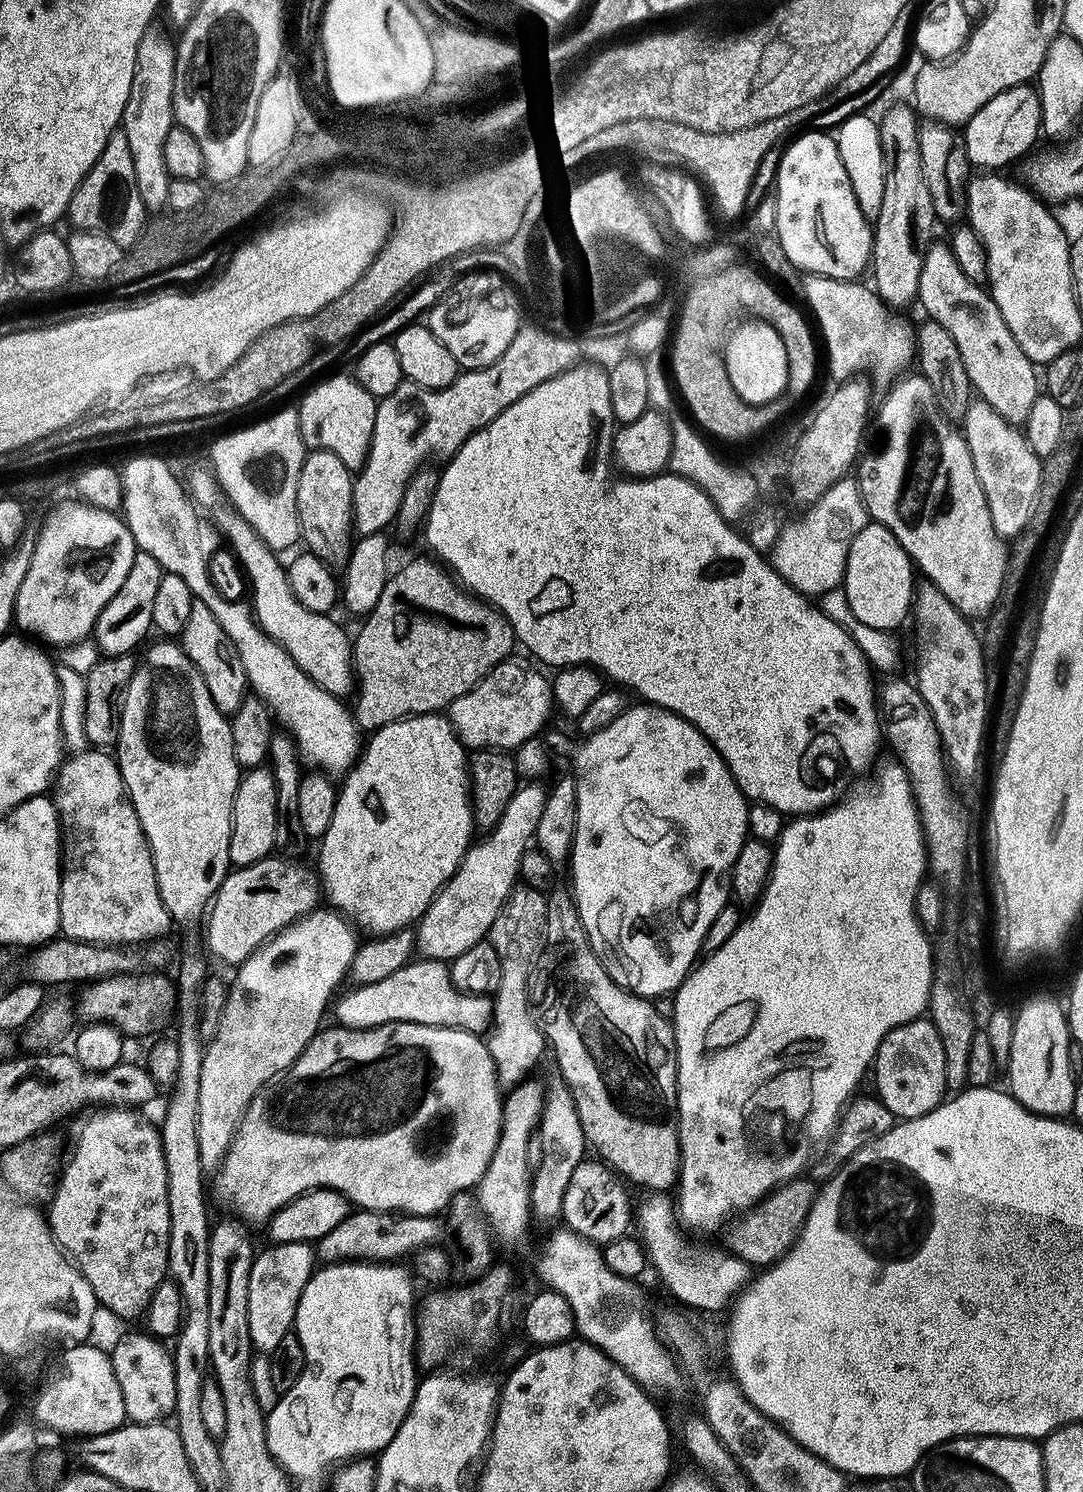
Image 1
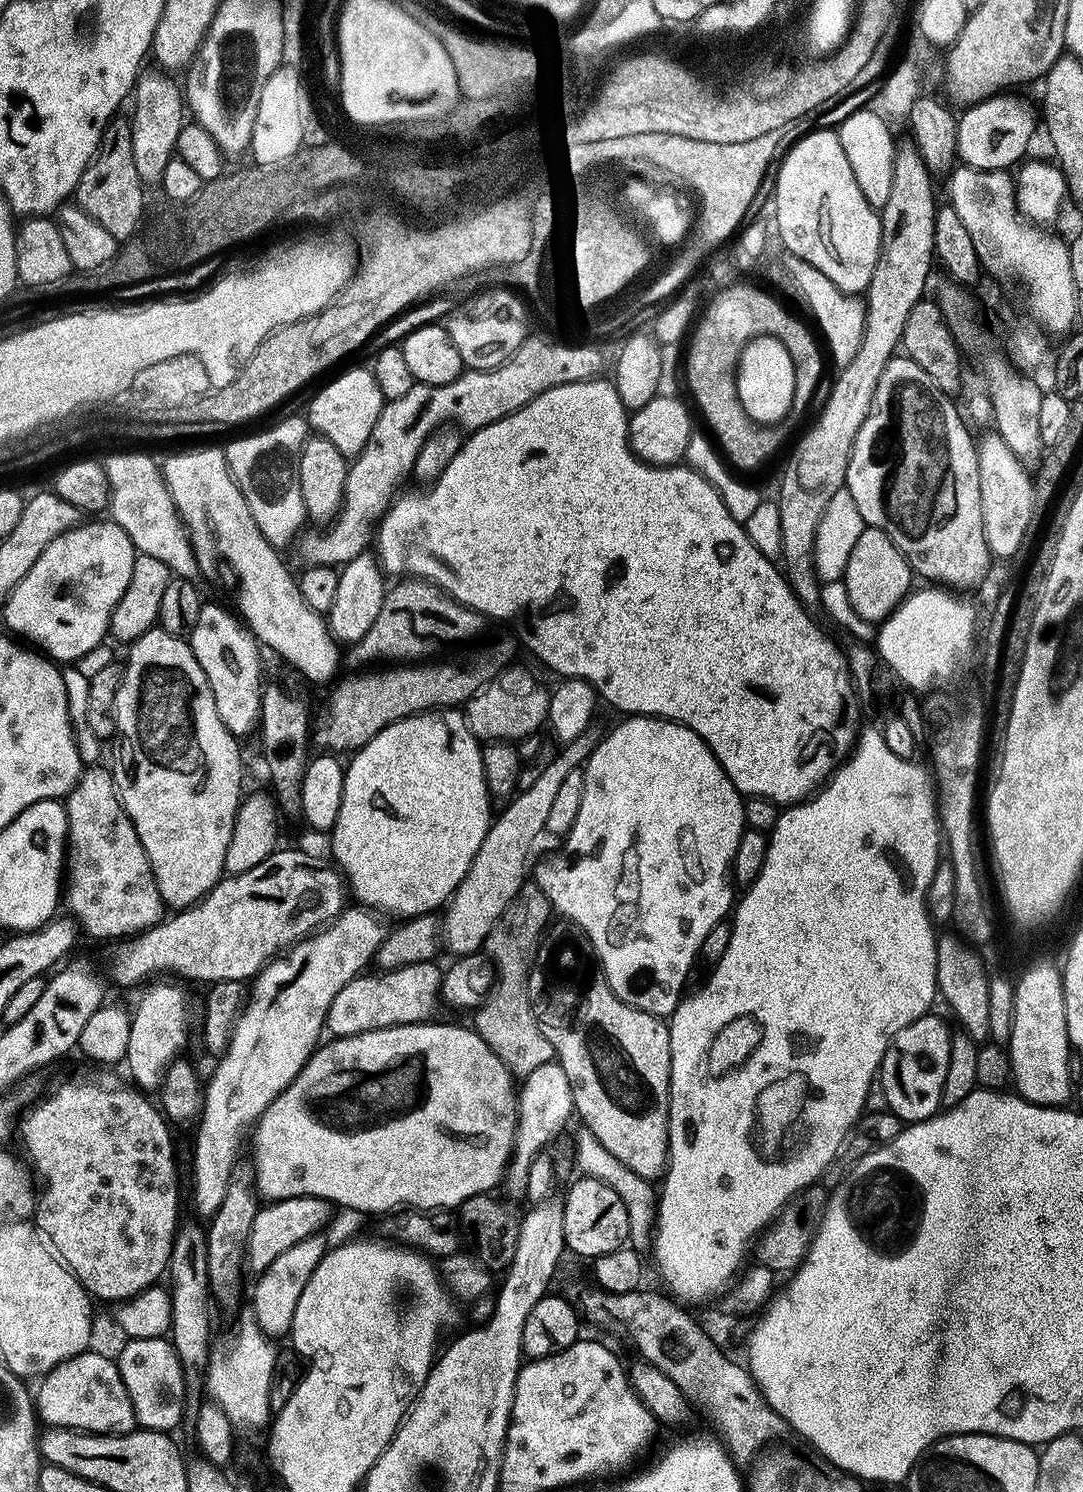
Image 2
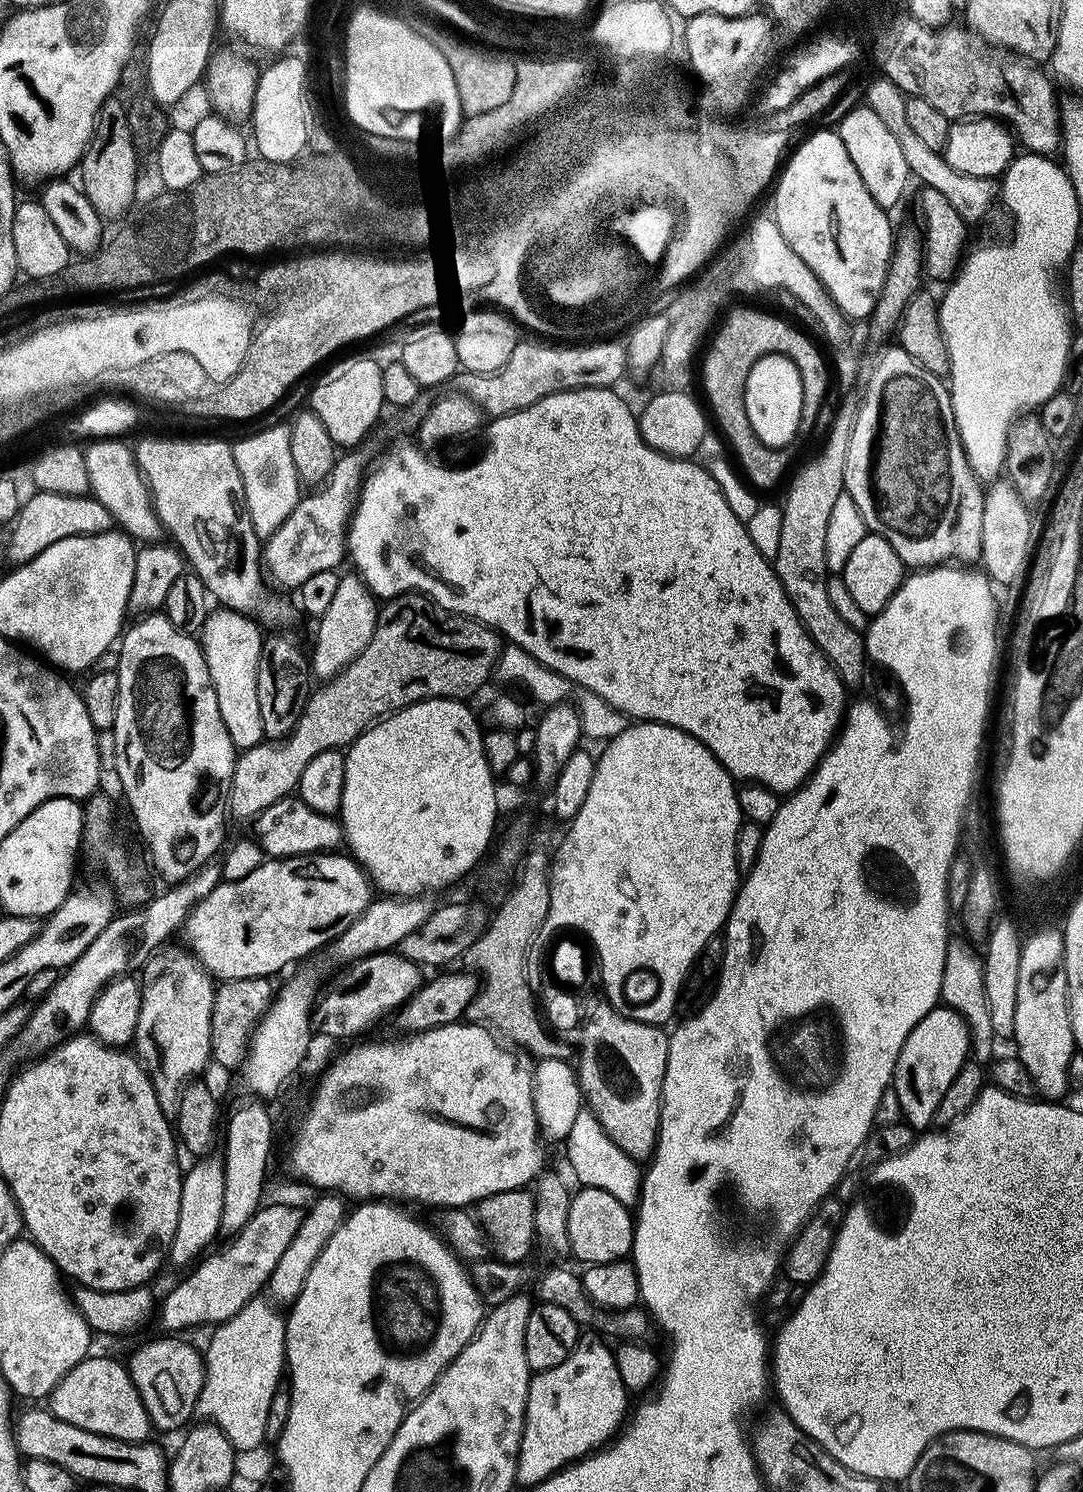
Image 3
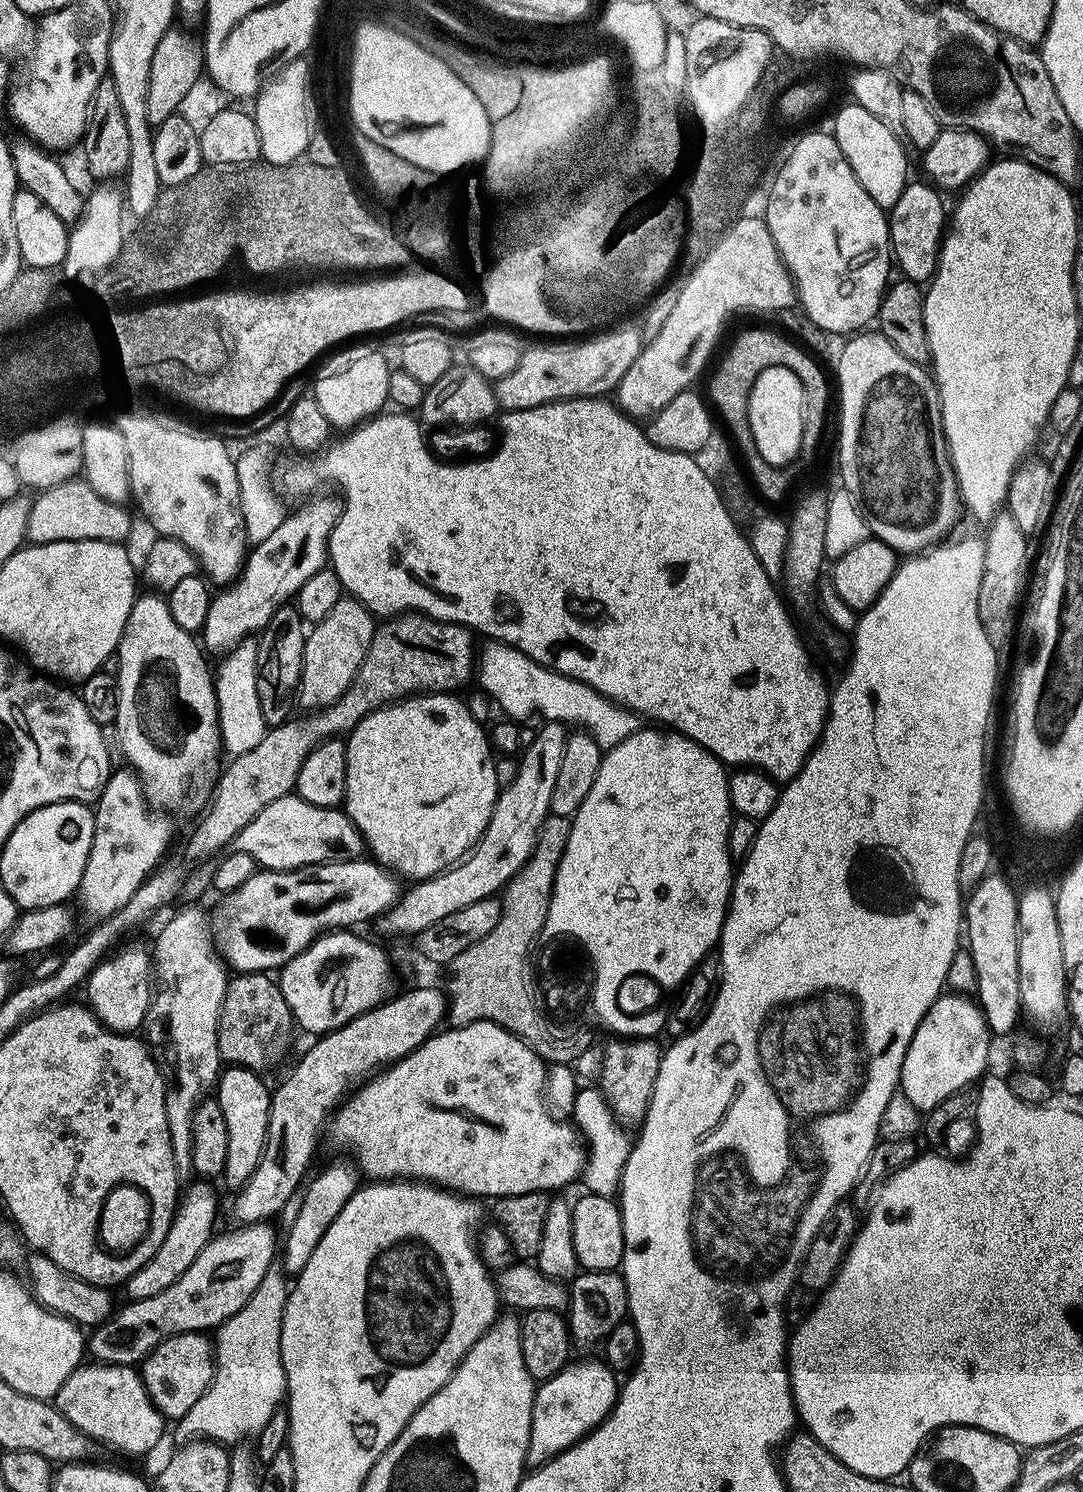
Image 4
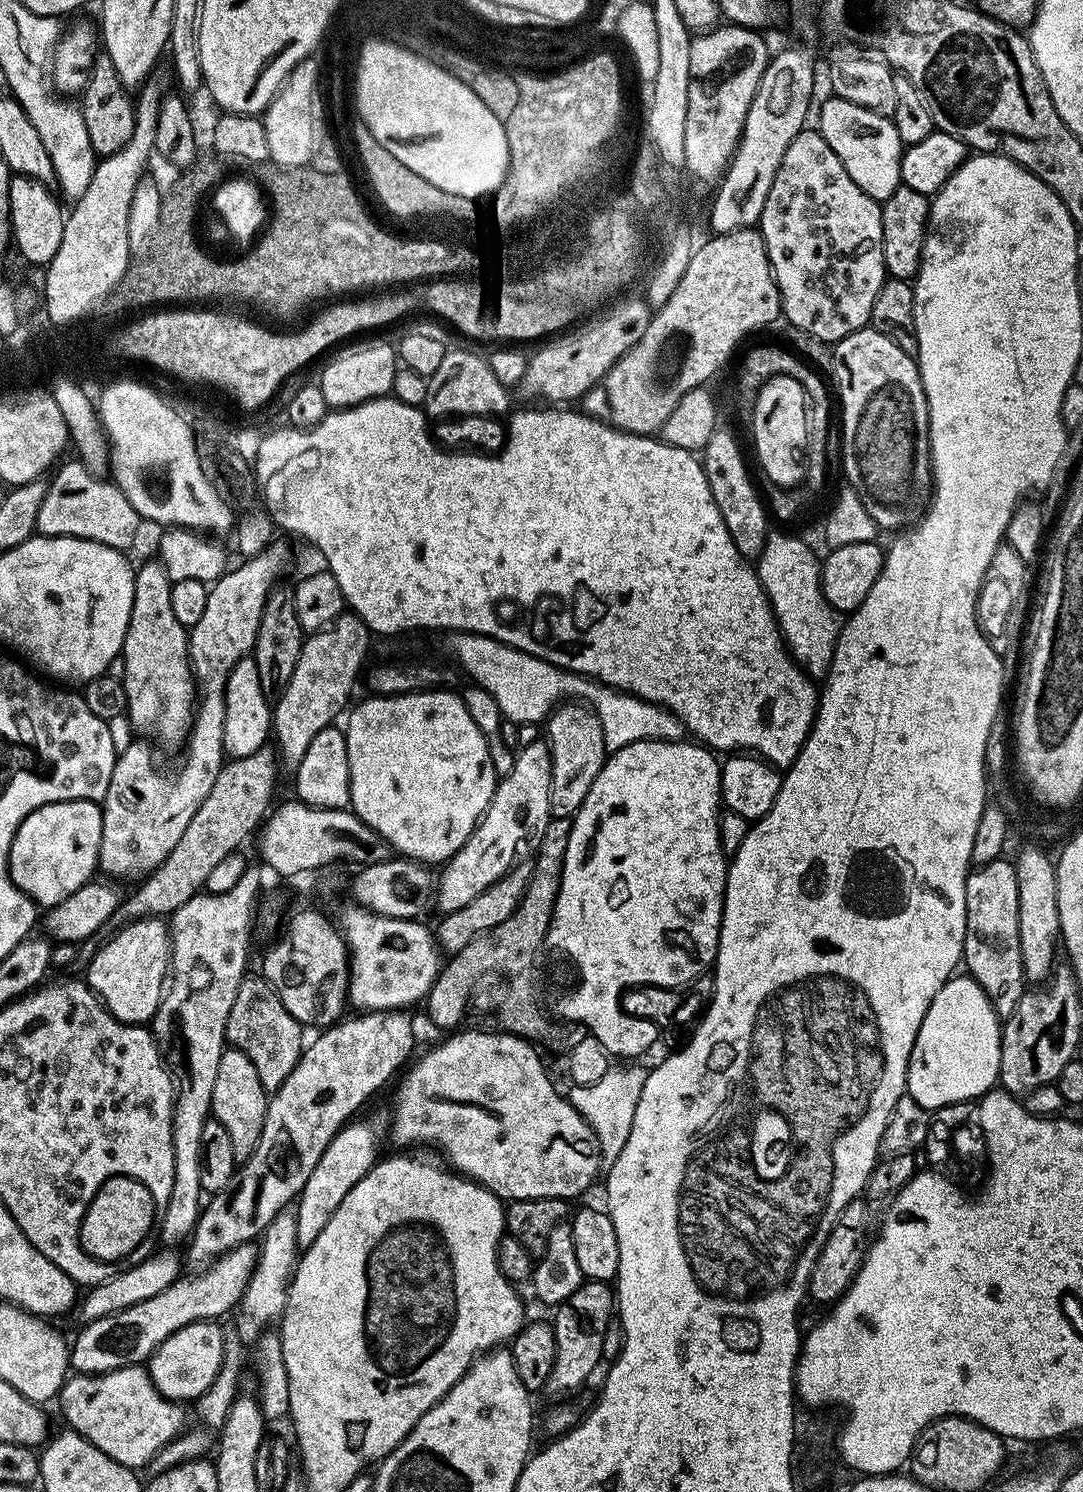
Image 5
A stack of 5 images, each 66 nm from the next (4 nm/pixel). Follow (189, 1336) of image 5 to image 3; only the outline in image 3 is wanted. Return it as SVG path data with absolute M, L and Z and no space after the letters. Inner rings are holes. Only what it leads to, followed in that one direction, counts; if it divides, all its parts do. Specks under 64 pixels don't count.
M180 1338L168 1339L172 1340L146 1341L126 1360L126 1367L153 1425L169 1424L183 1429L196 1411L196 1399L204 1382L204 1358L199 1347L196 1349L184 1340L176 1340Z

